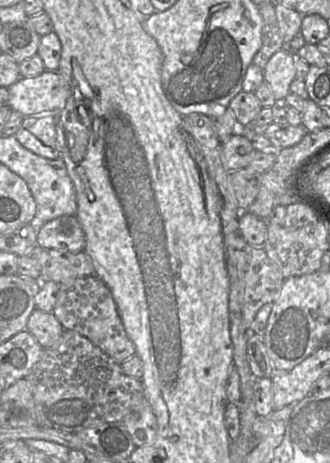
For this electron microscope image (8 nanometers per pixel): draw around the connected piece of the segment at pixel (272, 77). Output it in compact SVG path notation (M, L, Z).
M281 49L274 53L263 69L266 82L280 104L290 93L290 84L296 78L295 54Z

